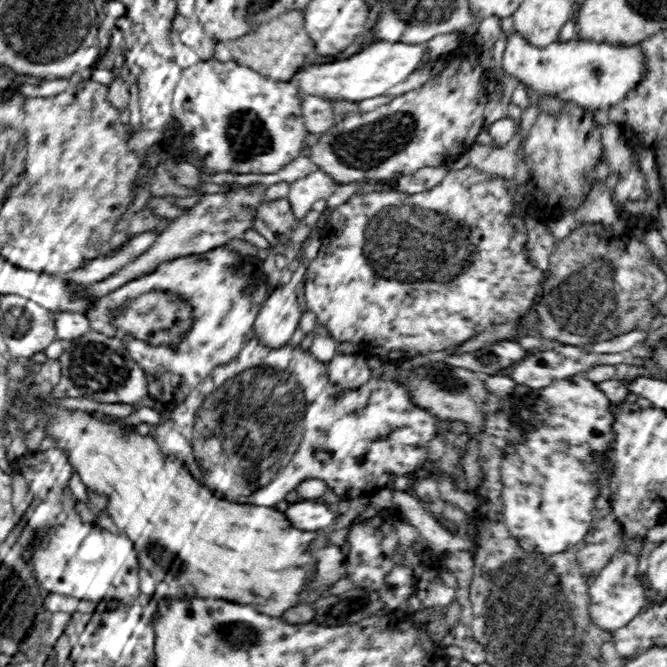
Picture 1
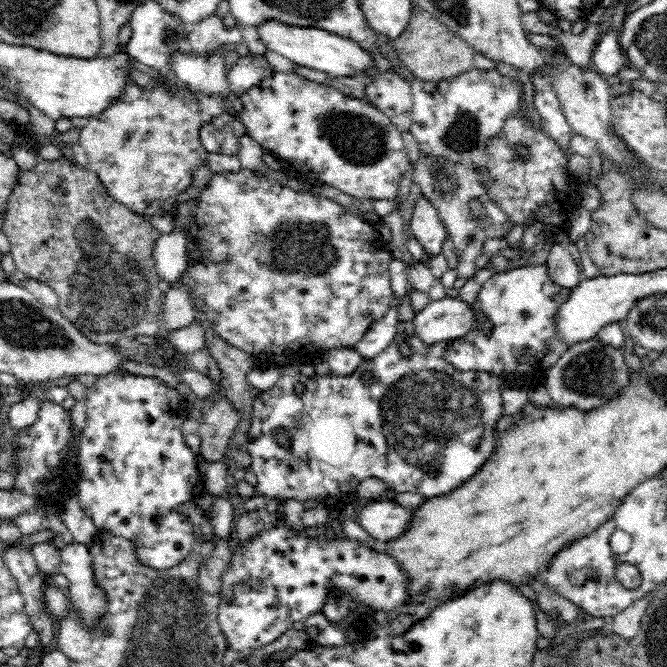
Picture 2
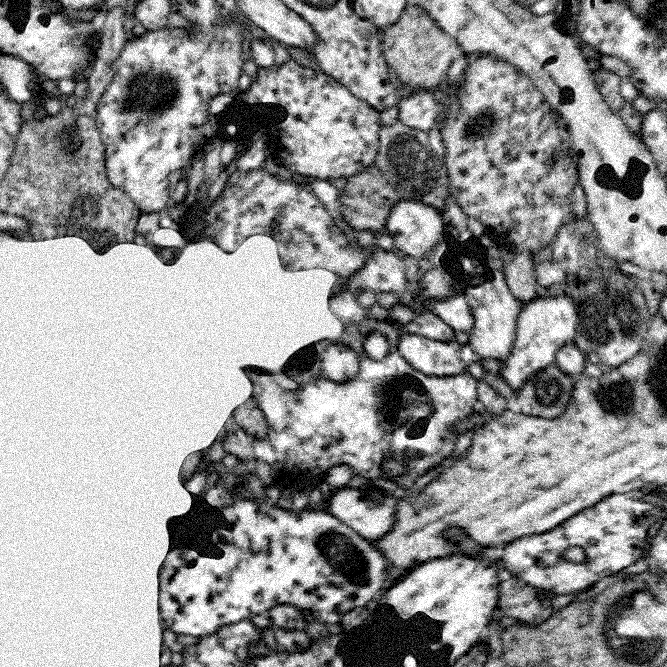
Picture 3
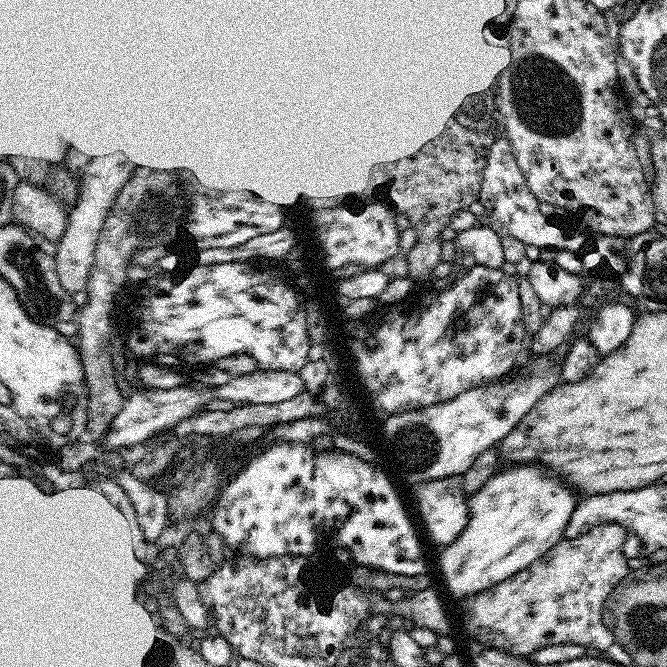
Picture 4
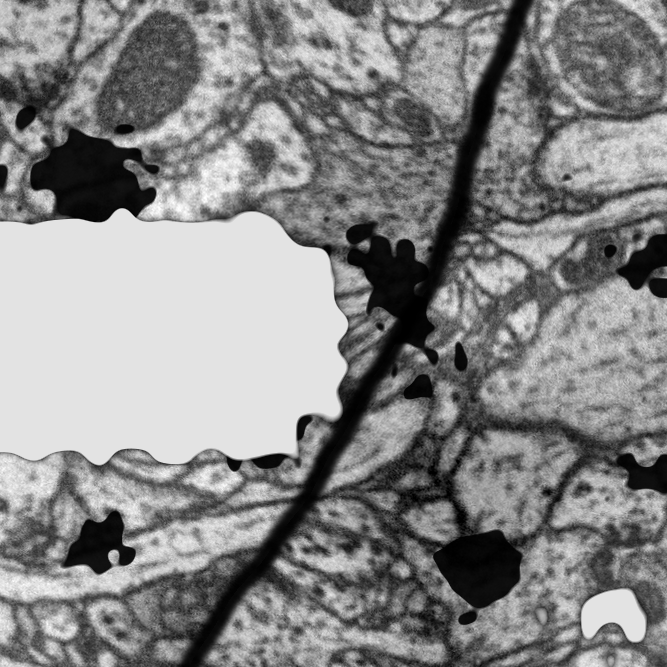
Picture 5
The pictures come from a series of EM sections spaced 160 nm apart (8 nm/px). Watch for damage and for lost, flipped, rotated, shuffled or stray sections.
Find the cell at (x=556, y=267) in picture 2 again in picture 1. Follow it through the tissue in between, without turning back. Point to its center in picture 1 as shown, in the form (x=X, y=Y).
(x=100, y=268)

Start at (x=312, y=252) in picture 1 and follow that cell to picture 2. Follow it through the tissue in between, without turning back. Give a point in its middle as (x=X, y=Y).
(x=449, y=319)

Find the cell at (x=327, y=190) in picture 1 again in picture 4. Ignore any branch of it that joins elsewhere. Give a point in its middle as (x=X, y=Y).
(x=506, y=197)

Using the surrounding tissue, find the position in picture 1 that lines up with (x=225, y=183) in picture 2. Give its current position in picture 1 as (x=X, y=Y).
(x=473, y=199)

